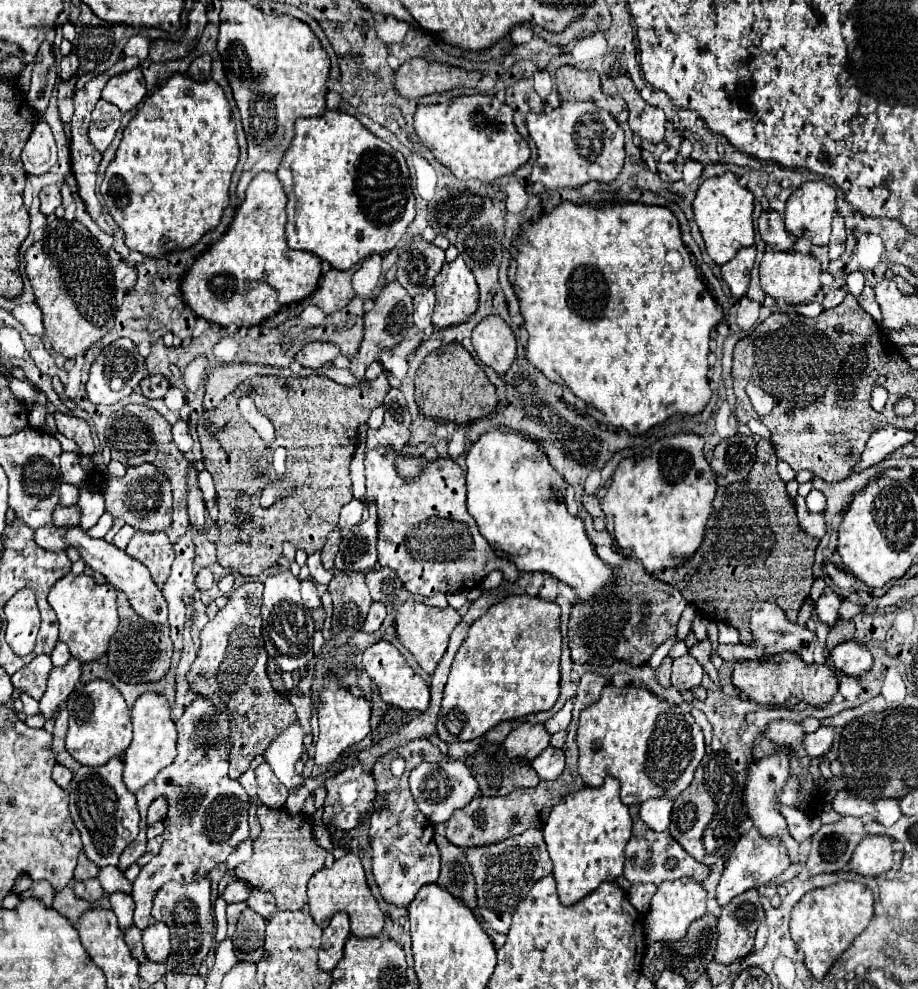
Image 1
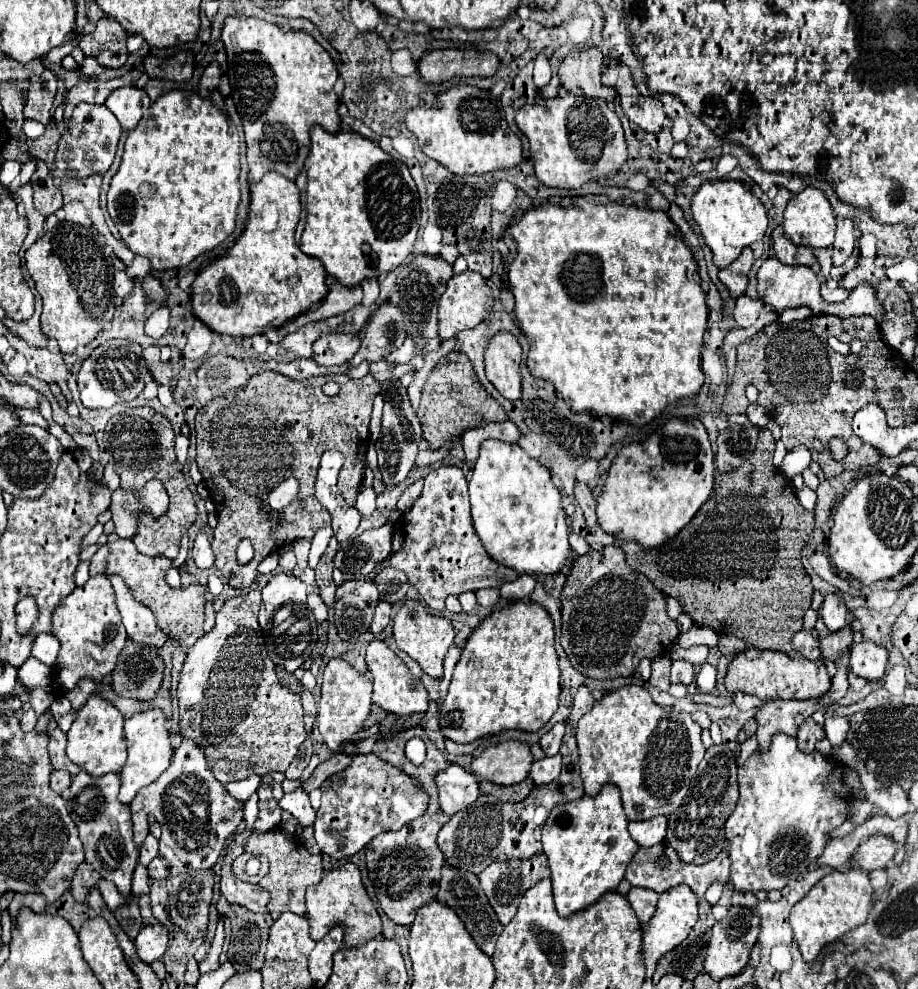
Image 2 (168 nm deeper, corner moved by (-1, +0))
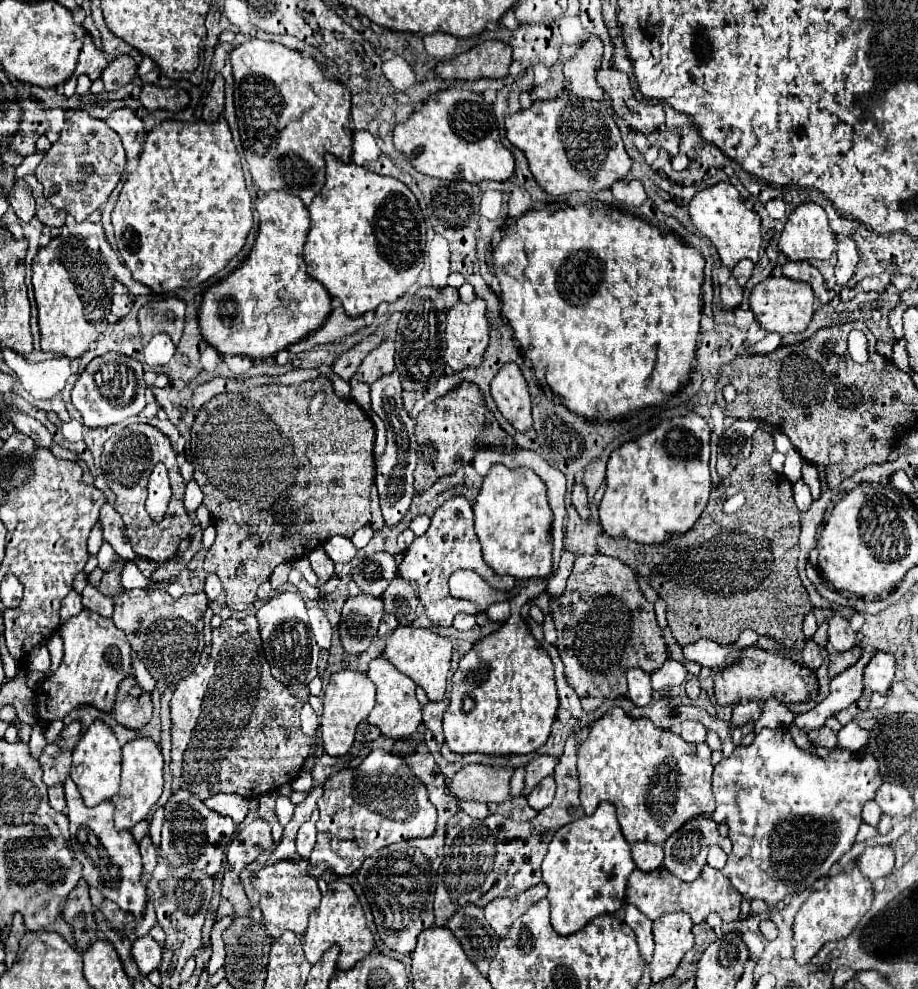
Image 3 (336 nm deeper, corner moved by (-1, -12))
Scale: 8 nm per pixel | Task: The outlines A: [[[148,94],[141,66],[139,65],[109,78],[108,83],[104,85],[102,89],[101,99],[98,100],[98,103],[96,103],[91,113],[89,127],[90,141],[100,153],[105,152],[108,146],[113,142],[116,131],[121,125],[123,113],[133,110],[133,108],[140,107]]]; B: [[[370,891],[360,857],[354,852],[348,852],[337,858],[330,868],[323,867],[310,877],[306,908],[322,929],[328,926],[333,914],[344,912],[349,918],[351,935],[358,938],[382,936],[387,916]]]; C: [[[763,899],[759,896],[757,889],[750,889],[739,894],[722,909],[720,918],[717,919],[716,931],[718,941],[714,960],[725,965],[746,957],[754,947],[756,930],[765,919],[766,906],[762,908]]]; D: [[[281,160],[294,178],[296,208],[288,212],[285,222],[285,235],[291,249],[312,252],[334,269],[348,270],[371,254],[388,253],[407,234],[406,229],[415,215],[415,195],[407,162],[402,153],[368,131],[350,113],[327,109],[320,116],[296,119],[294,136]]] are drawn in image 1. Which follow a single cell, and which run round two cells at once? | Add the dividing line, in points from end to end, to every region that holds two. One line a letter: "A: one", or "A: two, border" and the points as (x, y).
A: two, border (101, 99), (103, 98), (113, 103), (122, 113)
B: one
C: one
D: one

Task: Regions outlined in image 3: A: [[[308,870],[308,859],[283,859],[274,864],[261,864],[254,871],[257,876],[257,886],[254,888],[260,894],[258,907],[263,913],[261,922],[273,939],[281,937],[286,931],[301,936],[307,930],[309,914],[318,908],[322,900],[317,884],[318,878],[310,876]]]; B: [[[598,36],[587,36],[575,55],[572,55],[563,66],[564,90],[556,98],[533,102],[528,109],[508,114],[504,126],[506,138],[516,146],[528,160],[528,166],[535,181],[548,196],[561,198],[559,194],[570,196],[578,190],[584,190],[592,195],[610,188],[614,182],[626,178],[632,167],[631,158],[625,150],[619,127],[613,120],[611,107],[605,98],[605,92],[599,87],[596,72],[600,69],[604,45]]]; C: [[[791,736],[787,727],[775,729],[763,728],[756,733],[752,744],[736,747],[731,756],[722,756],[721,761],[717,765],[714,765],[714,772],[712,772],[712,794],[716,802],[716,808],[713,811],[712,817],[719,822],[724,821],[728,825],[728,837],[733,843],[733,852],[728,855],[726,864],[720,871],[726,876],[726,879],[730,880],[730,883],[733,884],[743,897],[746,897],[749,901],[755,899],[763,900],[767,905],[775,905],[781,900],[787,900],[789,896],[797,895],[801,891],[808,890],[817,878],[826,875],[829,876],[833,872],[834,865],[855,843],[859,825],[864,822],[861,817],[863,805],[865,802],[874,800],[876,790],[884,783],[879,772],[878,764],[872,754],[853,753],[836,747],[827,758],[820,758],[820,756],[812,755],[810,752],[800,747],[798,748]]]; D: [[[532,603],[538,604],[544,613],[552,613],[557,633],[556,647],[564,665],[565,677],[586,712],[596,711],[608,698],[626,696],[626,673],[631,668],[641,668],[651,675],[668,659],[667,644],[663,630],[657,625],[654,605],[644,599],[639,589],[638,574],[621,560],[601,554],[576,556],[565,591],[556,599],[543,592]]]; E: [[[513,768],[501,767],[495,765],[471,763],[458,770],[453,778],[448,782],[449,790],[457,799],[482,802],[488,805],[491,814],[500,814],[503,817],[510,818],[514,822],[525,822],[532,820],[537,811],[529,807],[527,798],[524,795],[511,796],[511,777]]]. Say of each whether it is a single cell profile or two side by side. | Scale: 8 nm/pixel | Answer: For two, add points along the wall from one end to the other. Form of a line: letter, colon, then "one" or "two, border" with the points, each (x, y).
A: one
B: two, border (563, 90), (579, 97), (605, 100)
C: one
D: one
E: two, border (514, 797), (501, 803), (490, 802), (487, 804)

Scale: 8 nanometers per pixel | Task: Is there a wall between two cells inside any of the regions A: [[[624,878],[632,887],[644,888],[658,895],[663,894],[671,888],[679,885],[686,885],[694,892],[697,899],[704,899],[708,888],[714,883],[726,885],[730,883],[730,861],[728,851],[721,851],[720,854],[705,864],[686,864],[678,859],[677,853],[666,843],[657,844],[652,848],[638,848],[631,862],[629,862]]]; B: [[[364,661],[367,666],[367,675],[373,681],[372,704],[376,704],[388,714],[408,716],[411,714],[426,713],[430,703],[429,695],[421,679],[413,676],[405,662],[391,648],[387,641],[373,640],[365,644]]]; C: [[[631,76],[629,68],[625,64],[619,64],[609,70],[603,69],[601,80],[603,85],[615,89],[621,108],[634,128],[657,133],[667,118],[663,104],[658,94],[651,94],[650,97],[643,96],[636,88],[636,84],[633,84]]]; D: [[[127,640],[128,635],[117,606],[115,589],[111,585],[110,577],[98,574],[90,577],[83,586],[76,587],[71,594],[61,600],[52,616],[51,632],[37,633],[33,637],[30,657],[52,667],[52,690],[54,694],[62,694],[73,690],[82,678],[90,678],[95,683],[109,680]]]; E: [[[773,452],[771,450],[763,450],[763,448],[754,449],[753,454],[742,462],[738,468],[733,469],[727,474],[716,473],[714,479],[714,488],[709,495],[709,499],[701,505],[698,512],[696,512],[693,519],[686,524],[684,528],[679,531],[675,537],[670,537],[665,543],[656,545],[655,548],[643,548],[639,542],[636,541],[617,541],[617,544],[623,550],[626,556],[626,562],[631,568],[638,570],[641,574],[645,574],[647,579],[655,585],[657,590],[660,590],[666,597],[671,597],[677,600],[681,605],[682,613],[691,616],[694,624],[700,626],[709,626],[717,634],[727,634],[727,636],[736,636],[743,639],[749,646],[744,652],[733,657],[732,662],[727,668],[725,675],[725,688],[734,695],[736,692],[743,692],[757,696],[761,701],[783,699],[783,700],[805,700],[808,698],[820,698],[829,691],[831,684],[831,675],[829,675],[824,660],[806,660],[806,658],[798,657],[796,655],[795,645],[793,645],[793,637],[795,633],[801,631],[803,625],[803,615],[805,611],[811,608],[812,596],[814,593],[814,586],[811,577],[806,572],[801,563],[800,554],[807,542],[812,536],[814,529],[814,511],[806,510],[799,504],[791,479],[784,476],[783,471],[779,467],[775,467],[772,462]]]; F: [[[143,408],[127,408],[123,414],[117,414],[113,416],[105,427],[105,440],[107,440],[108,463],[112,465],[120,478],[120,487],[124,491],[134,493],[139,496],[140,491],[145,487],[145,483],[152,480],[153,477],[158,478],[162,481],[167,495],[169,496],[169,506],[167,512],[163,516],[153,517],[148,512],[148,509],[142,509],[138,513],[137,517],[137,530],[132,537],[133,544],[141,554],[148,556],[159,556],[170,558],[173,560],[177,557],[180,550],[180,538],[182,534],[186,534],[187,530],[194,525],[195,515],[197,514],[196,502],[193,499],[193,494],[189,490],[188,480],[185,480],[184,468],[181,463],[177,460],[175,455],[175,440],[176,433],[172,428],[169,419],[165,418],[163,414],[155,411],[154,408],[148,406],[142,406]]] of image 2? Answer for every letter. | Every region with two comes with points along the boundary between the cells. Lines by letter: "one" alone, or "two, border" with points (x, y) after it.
A: one
B: one
C: one
D: two, border (50, 632), (59, 644), (54, 664), (51, 666)
E: two, border (749, 647), (755, 646), (760, 649), (784, 651), (791, 656), (796, 656)
F: one

